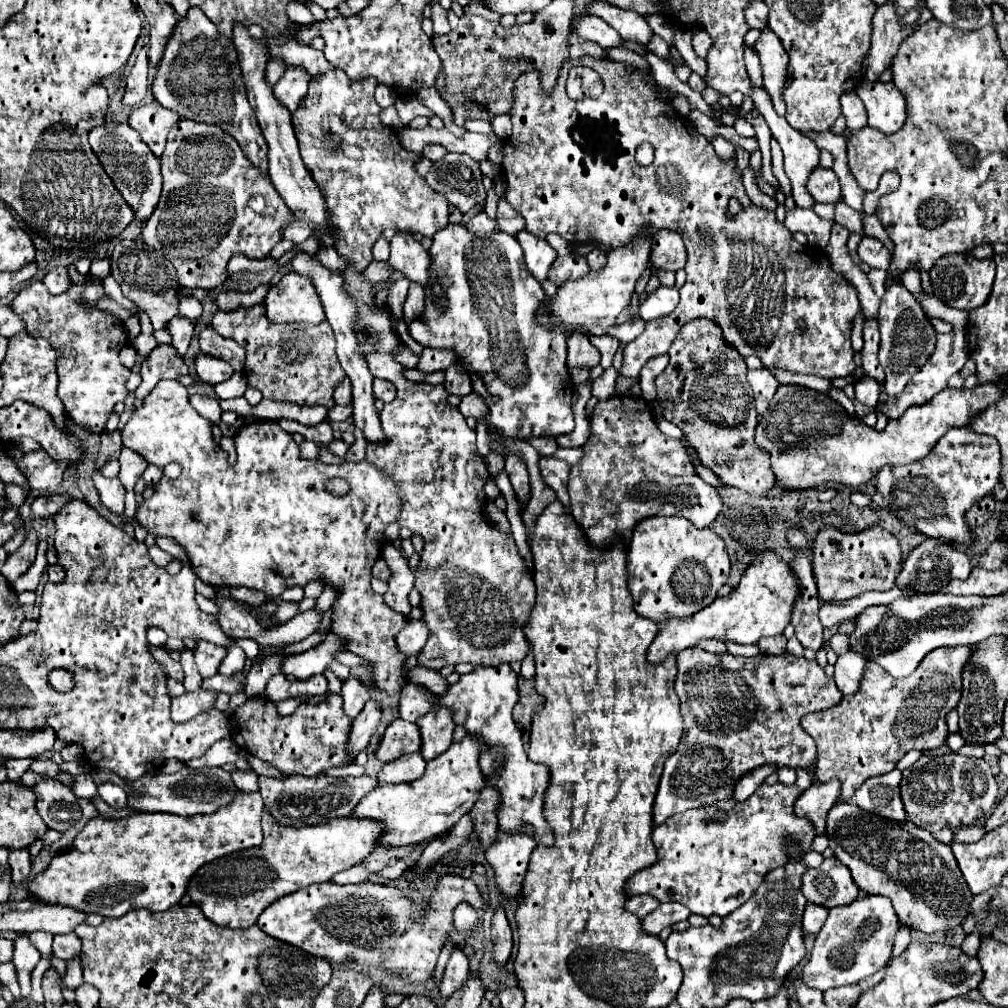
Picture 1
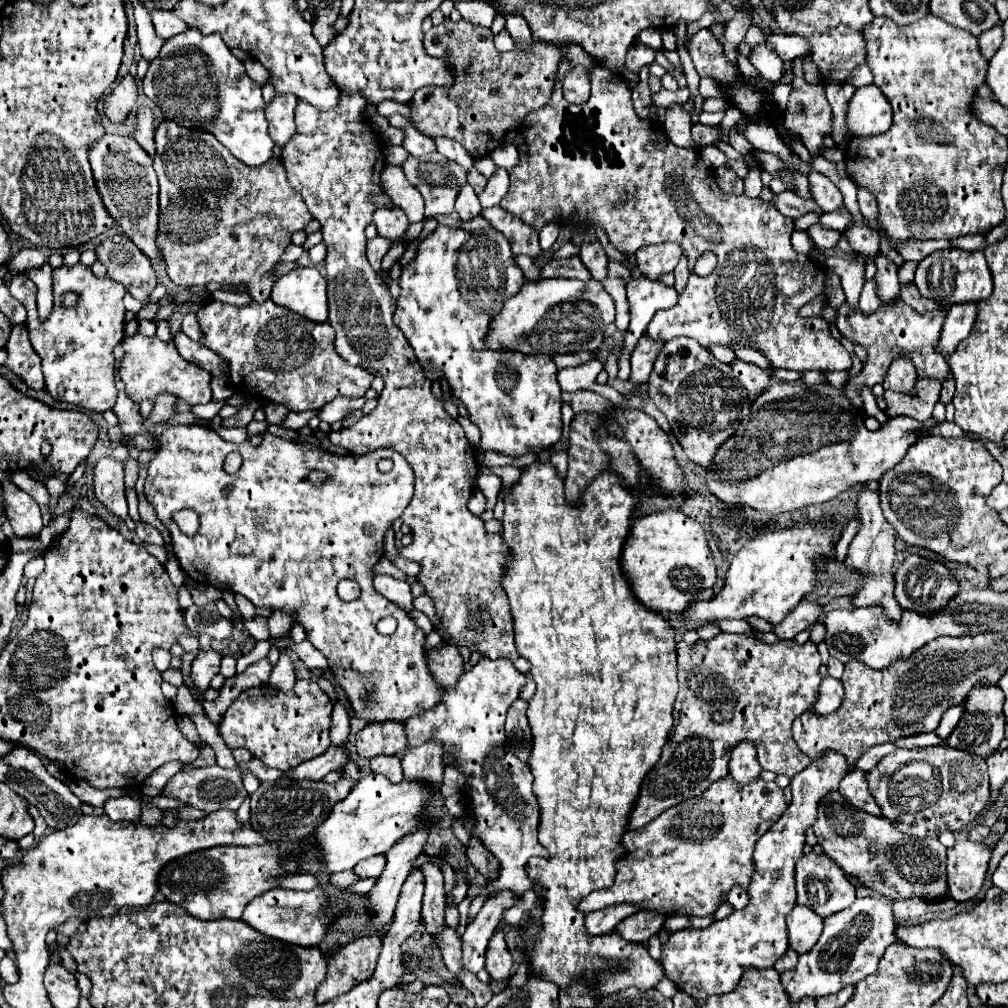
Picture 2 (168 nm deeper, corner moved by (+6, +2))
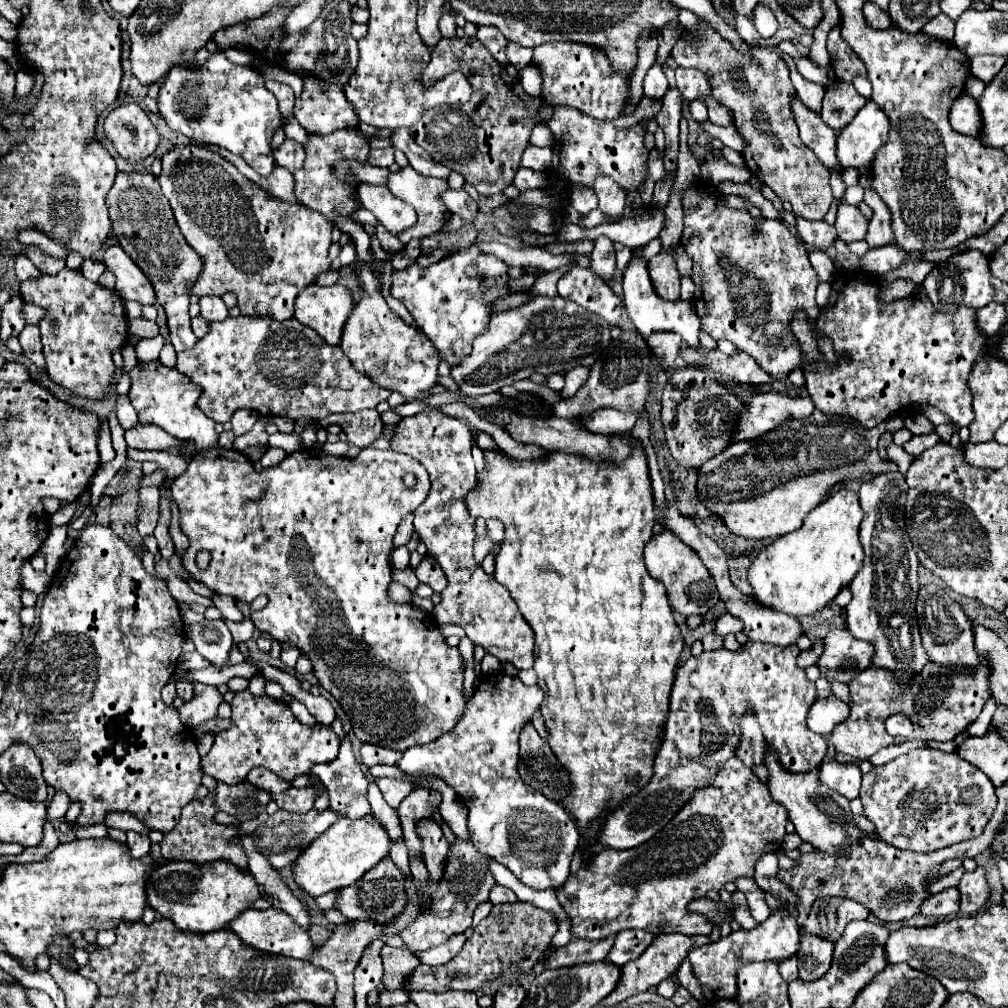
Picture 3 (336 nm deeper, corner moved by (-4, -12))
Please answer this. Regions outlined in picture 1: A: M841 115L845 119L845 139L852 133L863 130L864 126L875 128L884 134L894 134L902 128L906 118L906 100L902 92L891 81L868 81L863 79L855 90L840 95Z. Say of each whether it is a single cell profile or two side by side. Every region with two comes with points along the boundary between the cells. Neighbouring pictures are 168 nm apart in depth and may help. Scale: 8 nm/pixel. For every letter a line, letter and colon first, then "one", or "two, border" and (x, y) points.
A: two, border (855, 90), (864, 106), (867, 124)

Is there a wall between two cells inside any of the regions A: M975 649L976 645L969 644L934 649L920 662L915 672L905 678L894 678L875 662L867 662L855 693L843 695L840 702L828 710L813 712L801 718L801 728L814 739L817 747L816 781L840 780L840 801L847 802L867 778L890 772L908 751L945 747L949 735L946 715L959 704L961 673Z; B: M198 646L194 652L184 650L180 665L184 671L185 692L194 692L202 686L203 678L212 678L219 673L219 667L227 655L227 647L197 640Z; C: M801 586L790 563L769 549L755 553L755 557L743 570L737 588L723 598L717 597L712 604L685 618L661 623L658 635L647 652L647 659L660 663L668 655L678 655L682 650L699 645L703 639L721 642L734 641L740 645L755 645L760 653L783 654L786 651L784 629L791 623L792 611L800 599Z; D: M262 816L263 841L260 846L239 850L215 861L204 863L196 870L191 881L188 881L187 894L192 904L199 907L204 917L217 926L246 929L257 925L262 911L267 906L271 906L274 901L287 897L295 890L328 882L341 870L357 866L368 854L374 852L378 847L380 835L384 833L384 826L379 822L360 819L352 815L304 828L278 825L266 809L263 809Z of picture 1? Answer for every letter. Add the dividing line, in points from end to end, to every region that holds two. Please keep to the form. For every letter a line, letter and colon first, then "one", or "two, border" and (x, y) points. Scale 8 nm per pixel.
A: one
B: two, border (193, 652), (194, 663), (202, 679)
C: two, border (782, 633), (763, 636), (756, 645)
D: one

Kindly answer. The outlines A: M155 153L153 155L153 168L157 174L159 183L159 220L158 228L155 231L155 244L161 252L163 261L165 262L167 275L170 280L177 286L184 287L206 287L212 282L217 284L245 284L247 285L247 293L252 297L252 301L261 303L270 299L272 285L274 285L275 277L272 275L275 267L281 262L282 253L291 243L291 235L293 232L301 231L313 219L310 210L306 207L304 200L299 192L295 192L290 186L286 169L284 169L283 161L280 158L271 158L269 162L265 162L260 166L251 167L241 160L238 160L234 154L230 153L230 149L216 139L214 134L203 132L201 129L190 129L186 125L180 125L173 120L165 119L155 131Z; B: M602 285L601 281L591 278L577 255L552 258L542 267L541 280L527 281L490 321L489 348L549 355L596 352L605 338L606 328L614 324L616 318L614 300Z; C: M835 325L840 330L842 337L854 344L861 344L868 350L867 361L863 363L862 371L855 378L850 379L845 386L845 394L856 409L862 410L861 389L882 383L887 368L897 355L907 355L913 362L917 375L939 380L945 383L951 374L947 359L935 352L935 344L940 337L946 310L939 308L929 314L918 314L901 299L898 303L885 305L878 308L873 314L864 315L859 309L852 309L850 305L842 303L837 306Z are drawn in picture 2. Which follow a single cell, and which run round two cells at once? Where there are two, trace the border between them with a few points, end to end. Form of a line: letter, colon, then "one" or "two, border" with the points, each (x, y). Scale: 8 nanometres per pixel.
A: one
B: two, border (541, 278), (570, 277), (580, 280), (590, 278)
C: one

